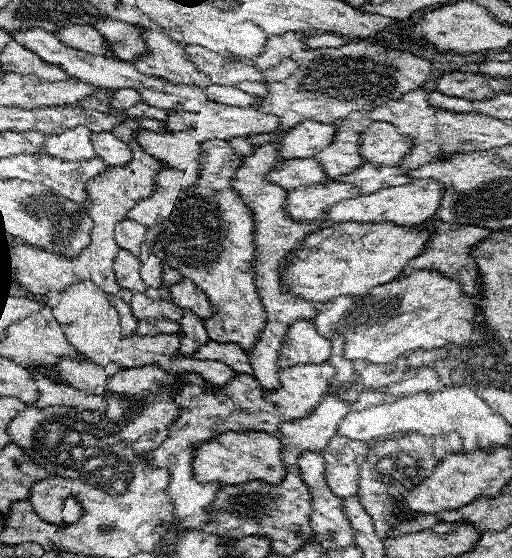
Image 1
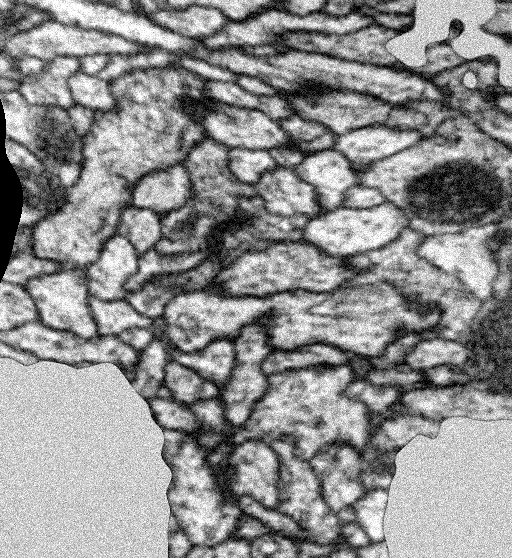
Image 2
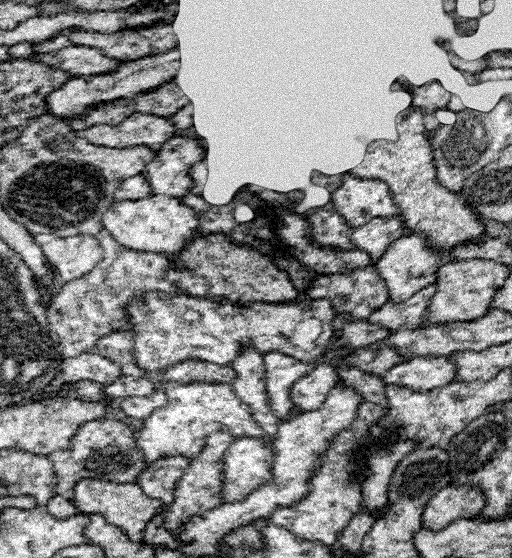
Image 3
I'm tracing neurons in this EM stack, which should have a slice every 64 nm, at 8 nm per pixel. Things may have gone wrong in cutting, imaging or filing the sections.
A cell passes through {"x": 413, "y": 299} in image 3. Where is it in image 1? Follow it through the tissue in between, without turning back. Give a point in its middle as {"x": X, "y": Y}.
{"x": 141, "y": 307}

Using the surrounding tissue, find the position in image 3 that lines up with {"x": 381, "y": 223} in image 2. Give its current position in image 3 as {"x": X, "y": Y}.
{"x": 123, "y": 217}

